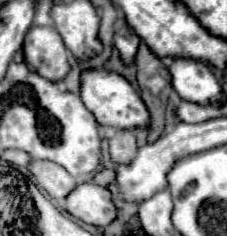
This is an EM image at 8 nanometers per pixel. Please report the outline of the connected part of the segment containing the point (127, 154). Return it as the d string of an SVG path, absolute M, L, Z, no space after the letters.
M120 129L110 139L110 159L114 163L130 163L136 157L136 135L130 129Z

